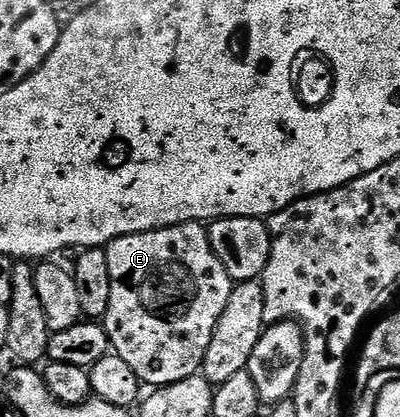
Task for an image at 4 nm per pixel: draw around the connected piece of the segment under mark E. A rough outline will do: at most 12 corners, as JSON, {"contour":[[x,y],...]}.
{"contour":[[206,231],[106,246],[111,352],[201,372],[234,283]]}

